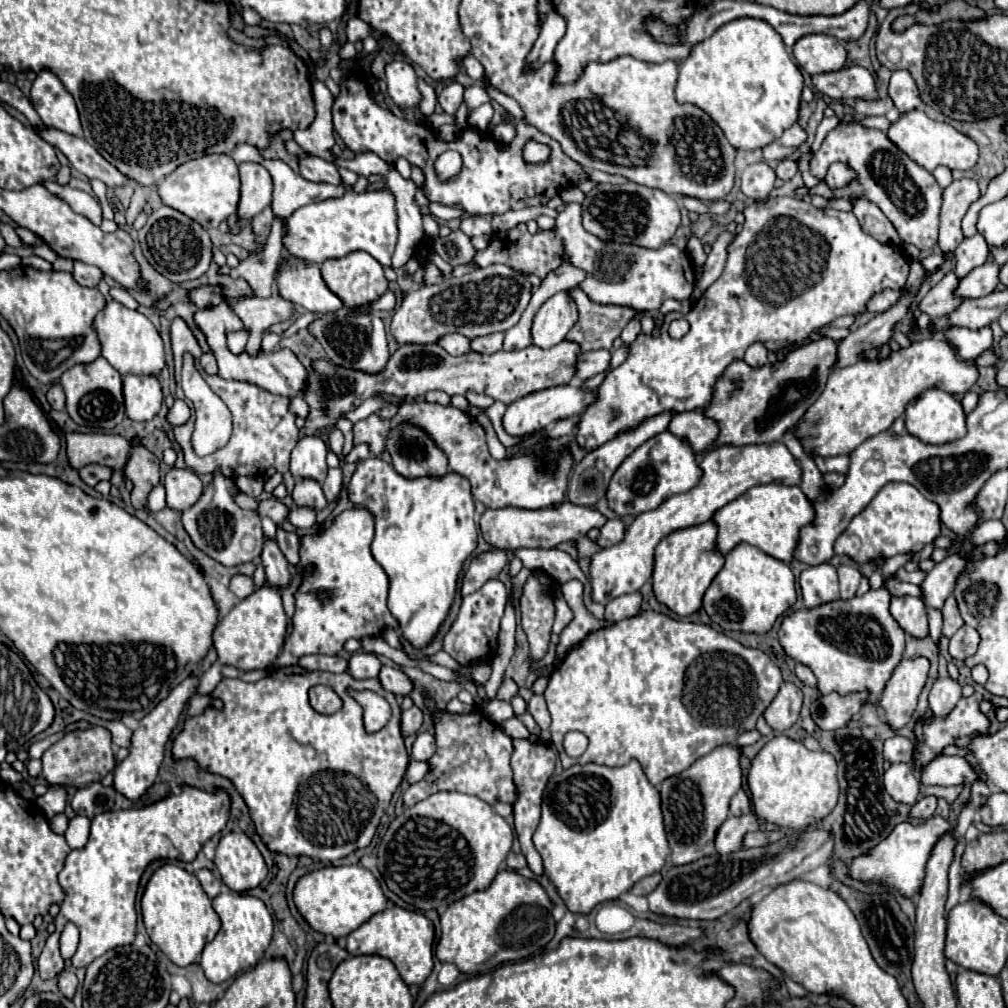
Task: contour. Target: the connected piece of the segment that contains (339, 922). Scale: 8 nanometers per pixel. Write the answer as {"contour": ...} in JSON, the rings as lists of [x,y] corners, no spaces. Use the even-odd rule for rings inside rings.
{"contour":[[[341,865],[341,867],[323,867],[301,877],[293,891],[295,905],[307,923],[323,933],[333,935],[335,939],[347,937],[349,931],[355,931],[369,919],[369,915],[381,913],[387,907],[387,897],[381,891],[379,881],[373,873],[361,865]]]}

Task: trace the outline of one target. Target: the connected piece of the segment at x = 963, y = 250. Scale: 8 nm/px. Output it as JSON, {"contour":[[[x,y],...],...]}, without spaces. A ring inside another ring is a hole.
{"contour":[[[973,235],[961,241],[961,245],[955,249],[955,259],[957,259],[957,267],[955,273],[957,277],[965,277],[971,269],[983,265],[989,257],[989,245],[985,241],[983,235]]]}

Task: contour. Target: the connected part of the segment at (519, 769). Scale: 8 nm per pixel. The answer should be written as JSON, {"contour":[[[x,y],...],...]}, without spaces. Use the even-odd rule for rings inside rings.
{"contour":[[[515,739],[515,753],[511,759],[511,767],[515,773],[515,783],[517,783],[517,803],[513,805],[513,815],[515,815],[515,831],[521,843],[521,851],[527,859],[529,869],[535,875],[543,875],[543,863],[541,863],[541,855],[535,851],[533,847],[533,831],[539,825],[539,817],[541,817],[541,797],[543,797],[543,789],[545,783],[549,781],[553,769],[555,769],[555,761],[557,761],[557,751],[549,745],[543,743],[535,743],[535,741],[525,741],[525,739]]]}

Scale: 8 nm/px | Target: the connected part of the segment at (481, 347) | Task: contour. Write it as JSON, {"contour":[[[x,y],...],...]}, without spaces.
{"contour":[[[503,333],[501,335],[485,335],[481,339],[471,339],[471,349],[477,353],[497,353],[503,345]]]}

